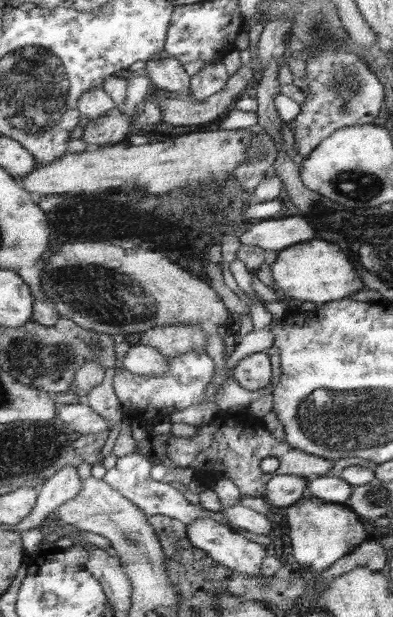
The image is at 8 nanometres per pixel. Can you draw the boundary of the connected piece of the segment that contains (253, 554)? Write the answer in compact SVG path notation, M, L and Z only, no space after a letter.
M197 518L187 524L187 537L189 537L192 545L203 549L220 565L235 569L238 573L247 577L262 577L262 579L268 581L268 578L261 575L261 565L263 565L263 560L267 557L266 547L249 541L247 537L236 533L231 525L221 524L221 522L213 520L213 518Z

